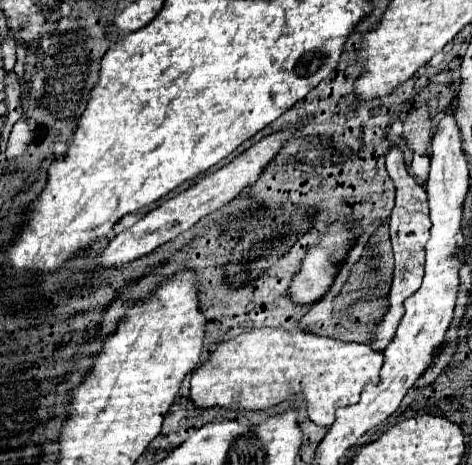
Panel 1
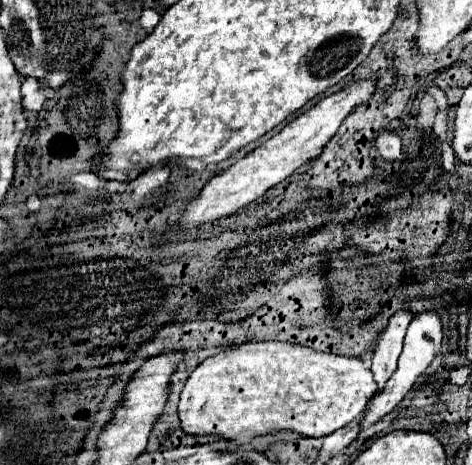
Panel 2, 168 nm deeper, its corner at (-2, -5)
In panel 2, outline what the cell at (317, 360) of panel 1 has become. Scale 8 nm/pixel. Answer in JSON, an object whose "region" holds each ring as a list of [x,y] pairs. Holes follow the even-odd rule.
{"region":[[[263,341],[245,343],[243,347],[227,347],[199,363],[181,391],[177,415],[181,419],[181,429],[187,435],[215,435],[235,441],[237,445],[275,431],[293,431],[301,437],[323,439],[355,419],[373,395],[375,381],[371,369],[357,357],[319,353],[303,345],[289,345],[281,341]]]}

